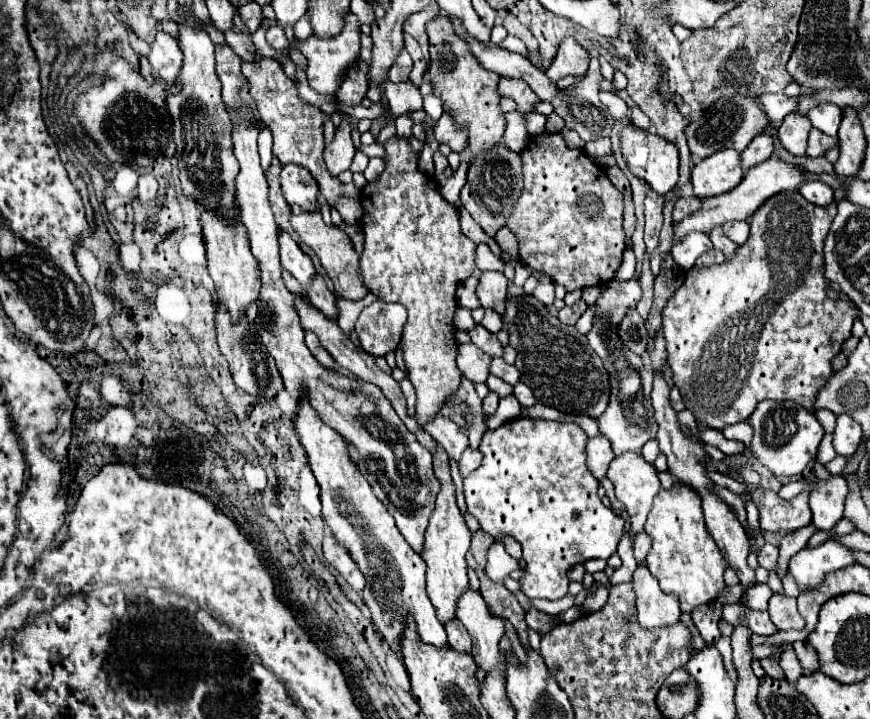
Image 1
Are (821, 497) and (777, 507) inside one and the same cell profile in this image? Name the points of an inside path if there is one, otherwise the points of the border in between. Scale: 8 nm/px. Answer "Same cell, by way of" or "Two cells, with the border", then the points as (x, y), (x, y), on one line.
Two cells, with the border (809, 495), (809, 505), (812, 513), (812, 523)

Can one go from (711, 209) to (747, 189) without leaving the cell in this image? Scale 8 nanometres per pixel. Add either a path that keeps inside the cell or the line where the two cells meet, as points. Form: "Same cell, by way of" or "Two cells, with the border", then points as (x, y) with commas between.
Same cell, by way of (731, 206)

